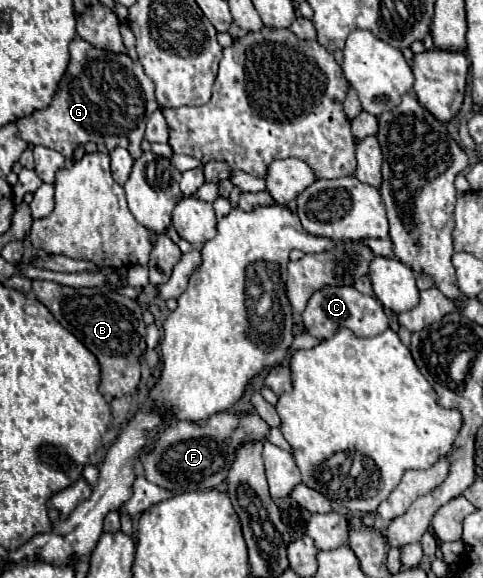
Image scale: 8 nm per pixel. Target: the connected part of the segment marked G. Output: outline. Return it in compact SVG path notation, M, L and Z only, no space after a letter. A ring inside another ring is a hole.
M75 38L69 44L69 66L67 72L53 94L53 102L17 120L21 138L33 146L41 144L53 148L65 158L71 158L75 146L87 142L103 142L111 152L123 146L133 158L143 154L141 142L145 138L145 124L153 110L157 110L157 100L153 96L153 82L143 72L143 66L131 60L127 54L115 54L99 50L89 42Z

